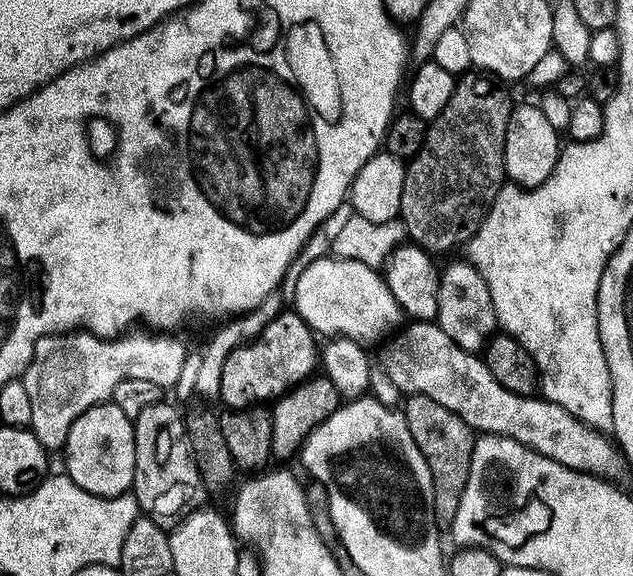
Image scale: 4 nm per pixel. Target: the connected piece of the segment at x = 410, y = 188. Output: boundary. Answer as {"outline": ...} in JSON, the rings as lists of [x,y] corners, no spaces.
{"outline":[[[469,71],[458,80],[451,100],[437,118],[428,122],[423,147],[405,166],[403,199],[399,220],[405,227],[408,240],[421,246],[426,253],[449,253],[452,249],[468,246],[479,231],[483,219],[497,202],[507,176],[504,167],[504,143],[507,139],[508,117],[515,106],[506,86],[494,76],[482,71]]]}

